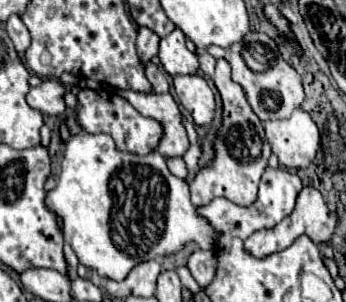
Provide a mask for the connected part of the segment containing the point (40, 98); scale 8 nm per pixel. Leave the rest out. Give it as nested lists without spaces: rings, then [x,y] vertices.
[[[45,79],[39,87],[33,87],[33,89],[29,91],[27,103],[29,103],[33,109],[39,109],[43,115],[61,115],[61,113],[65,111],[65,101],[63,101],[65,93],[67,93],[67,89],[65,89],[63,83],[59,83],[57,79]]]

